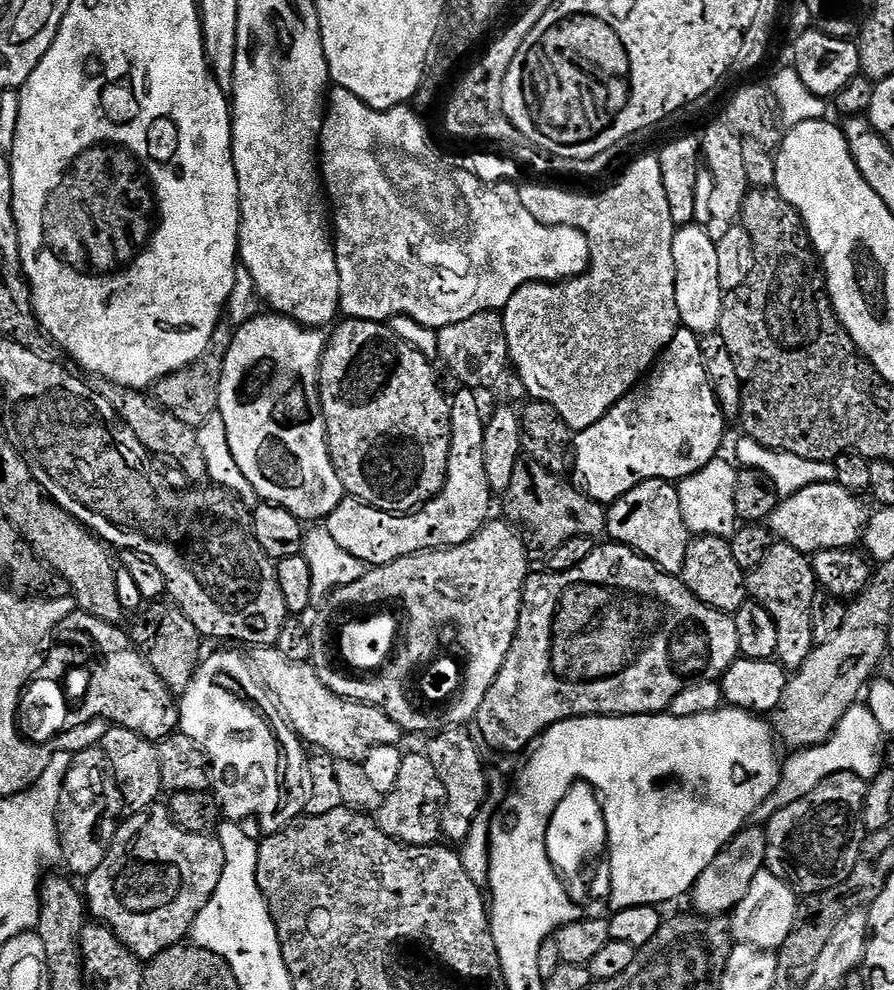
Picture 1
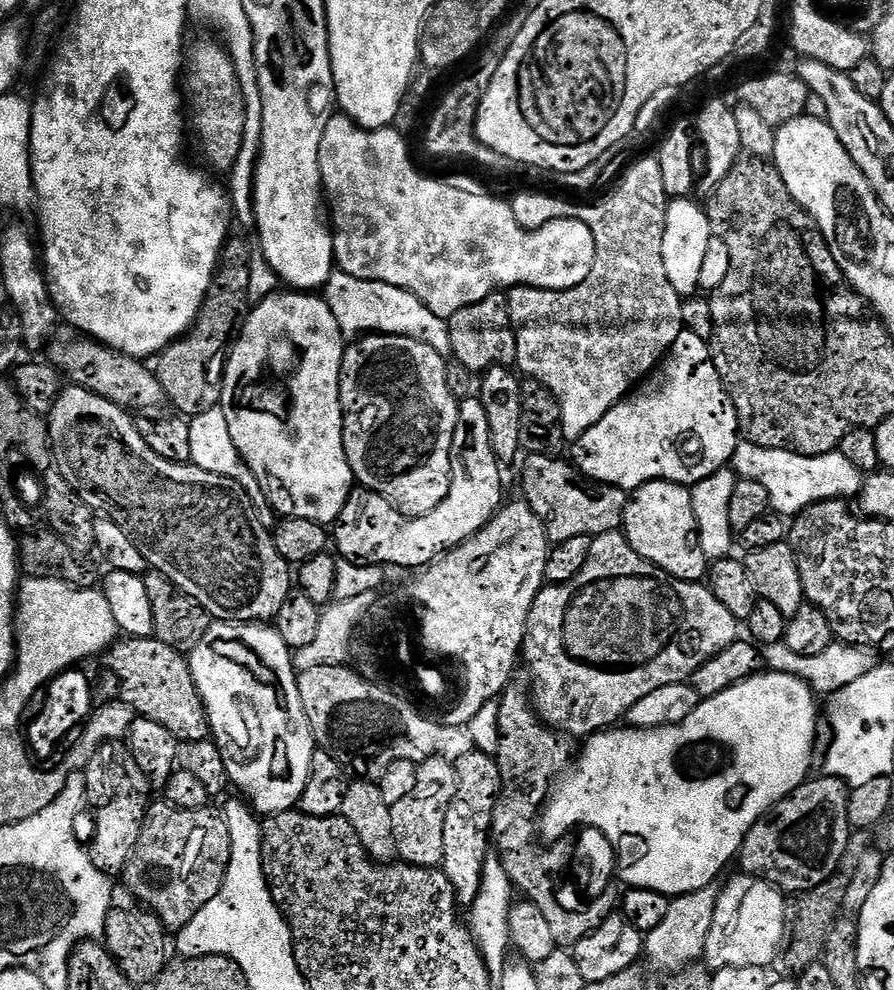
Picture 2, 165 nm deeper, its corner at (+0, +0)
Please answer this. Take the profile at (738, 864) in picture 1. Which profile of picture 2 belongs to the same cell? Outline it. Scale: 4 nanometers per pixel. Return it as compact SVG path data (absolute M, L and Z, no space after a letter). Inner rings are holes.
M709 886L677 896L669 903L666 918L662 918L659 926L654 926L654 930L647 933L644 942L644 956L656 967L653 969L657 973L683 972L703 957L706 938L710 935L710 926L714 922L714 910L718 906L720 894L719 887Z

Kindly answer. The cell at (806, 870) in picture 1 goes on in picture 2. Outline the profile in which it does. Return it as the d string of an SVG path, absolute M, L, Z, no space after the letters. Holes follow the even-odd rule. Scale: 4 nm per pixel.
M817 775L784 796L746 834L738 853L739 871L775 884L785 894L799 894L822 886L845 863L848 839L854 835L848 821L848 793L845 781Z

